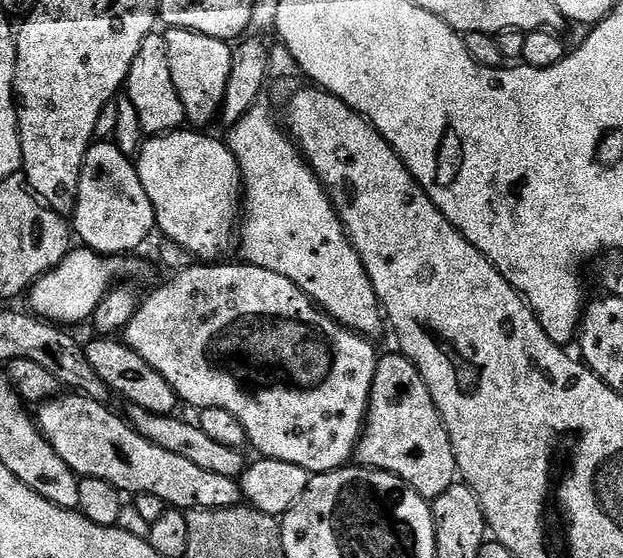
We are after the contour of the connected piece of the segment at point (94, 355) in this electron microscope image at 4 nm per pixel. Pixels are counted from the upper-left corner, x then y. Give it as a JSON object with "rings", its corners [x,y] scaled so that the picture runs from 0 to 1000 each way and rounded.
{"rings":[[[149,606],[149,611],[136,616],[136,633],[152,670],[159,670],[165,685],[172,685],[177,704],[188,708],[189,703],[197,715],[209,717],[205,722],[212,729],[257,746],[274,746],[286,737],[283,731],[287,729],[287,719],[274,685],[268,685],[268,677],[262,677],[262,670],[255,670],[249,656],[236,656],[236,649],[230,649],[230,642],[193,608]]]}

